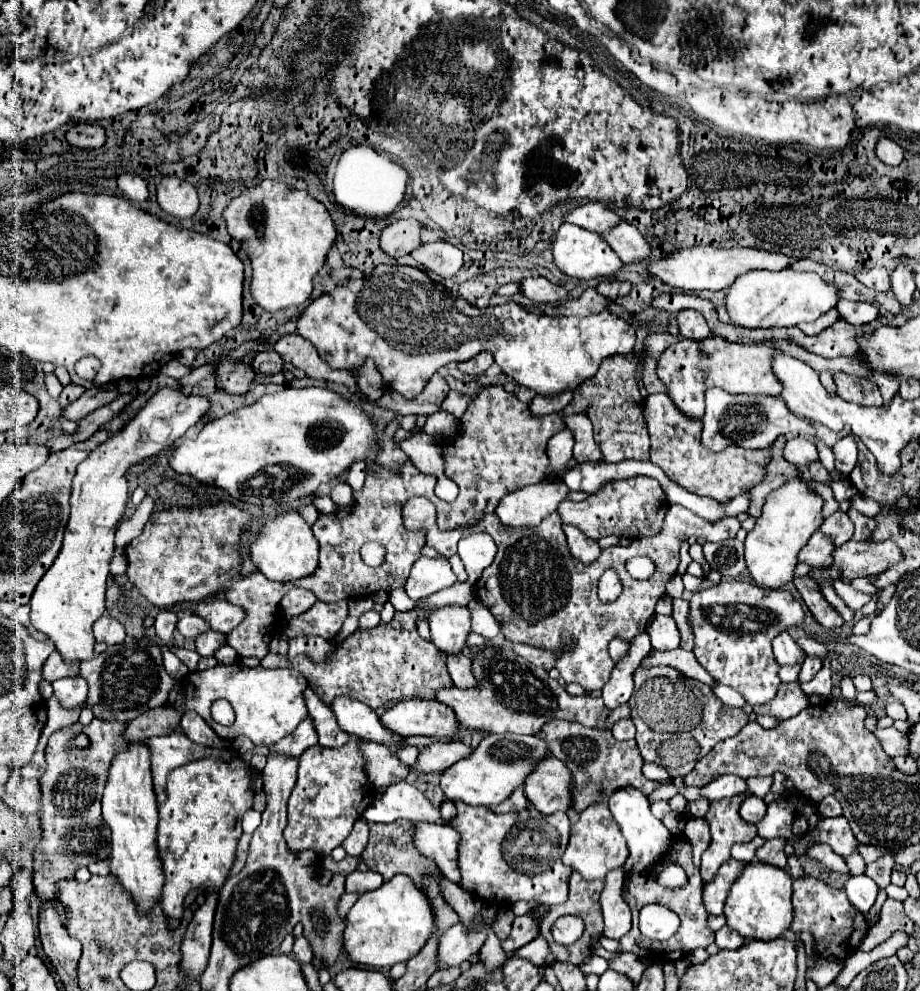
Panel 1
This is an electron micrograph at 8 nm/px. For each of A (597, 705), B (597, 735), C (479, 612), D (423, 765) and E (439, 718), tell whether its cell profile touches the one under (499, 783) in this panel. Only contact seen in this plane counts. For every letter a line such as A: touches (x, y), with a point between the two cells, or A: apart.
A: touches (512, 732)
B: touches (545, 743)
C: apart
D: touches (457, 761)
E: apart

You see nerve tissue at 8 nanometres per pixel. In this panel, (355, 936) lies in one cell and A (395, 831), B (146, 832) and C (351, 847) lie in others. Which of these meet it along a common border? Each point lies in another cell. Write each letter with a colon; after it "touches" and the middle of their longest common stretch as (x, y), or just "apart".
A: touches (418, 890)
B: apart
C: apart

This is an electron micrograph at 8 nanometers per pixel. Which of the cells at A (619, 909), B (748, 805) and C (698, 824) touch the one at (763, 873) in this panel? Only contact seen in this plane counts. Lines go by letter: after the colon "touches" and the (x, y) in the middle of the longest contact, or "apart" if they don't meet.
A: apart
B: apart
C: apart

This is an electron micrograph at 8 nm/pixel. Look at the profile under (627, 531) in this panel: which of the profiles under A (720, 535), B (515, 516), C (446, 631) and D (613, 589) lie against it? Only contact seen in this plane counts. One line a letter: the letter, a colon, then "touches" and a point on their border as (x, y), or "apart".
A: touches (661, 527)
B: touches (560, 501)
C: apart
D: apart

